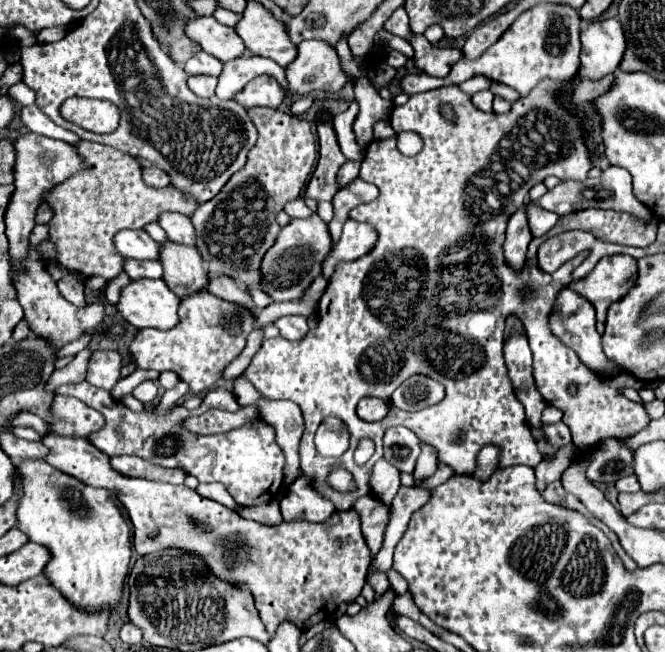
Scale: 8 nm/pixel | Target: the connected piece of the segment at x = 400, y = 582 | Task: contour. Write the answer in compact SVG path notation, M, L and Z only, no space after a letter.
M390 569L387 573L392 588L398 595L402 595L408 591L408 582L394 569Z

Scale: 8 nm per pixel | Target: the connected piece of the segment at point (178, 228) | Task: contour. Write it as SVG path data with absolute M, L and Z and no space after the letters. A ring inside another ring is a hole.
M166 212L160 216L160 226L166 230L166 234L172 242L196 246L196 230L188 216L176 214L176 212Z

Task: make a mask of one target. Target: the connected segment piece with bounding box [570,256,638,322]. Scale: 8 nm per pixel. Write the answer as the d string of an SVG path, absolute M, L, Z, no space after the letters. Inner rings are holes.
M606 256L586 278L572 282L570 288L588 298L596 308L596 320L604 322L610 304L628 294L636 276L638 266L632 256Z

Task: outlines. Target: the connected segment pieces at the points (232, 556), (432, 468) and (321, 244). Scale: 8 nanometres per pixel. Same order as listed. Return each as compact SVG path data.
M48 432L42 444L48 448L44 460L56 470L84 484L108 488L118 494L118 500L124 504L134 524L134 546L140 556L164 548L180 548L198 554L218 578L252 590L256 610L270 636L274 636L278 624L286 620L300 630L308 630L330 618L338 604L352 602L362 592L372 558L356 510L334 512L322 524L294 520L278 526L264 526L242 518L238 512L214 500L202 498L184 484L174 486L120 476L120 472L110 466L110 456L92 446L88 438L56 436Z
M422 444L422 454L416 462L416 470L414 470L414 476L416 476L416 482L422 482L426 478L430 478L438 468L438 458L436 458L436 450L428 444Z
M318 214L306 220L292 220L280 230L276 244L266 252L262 260L262 290L274 302L300 300L304 292L312 286L312 282L320 276L322 262L328 256L330 248L332 238L328 232L328 224Z

